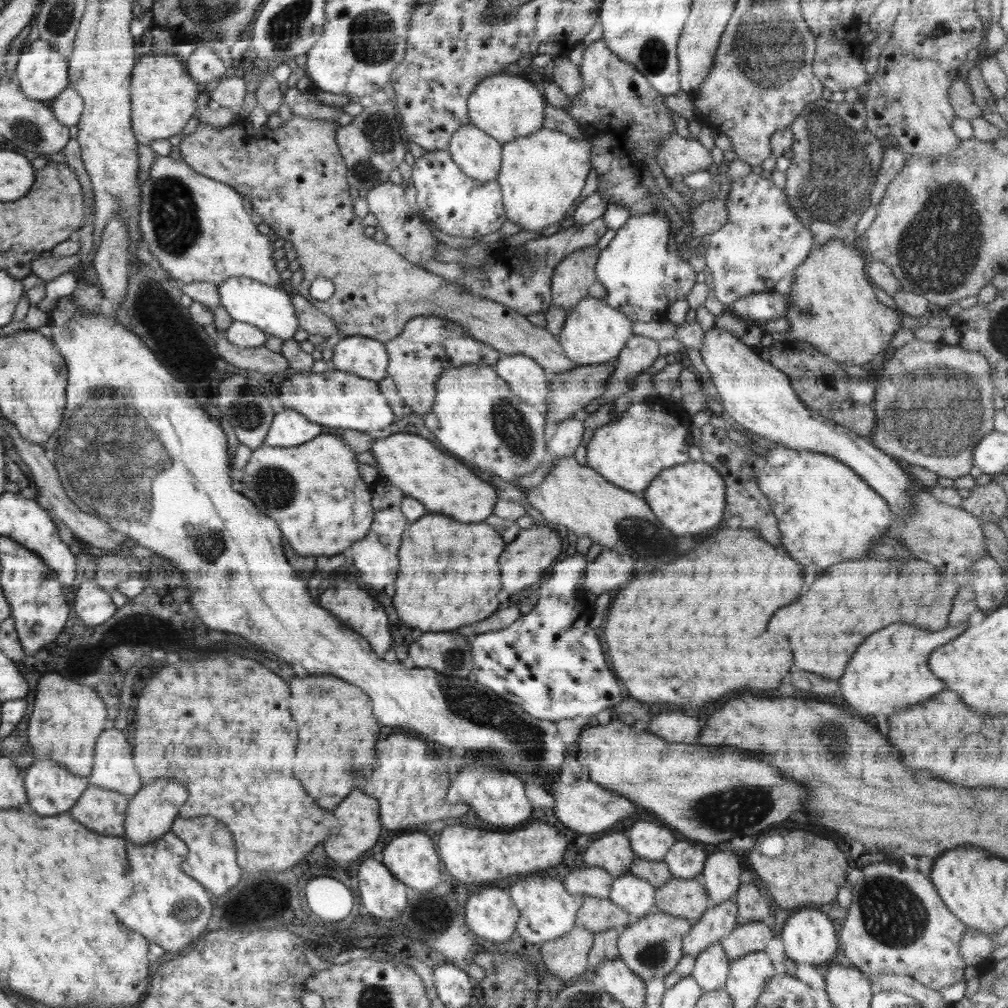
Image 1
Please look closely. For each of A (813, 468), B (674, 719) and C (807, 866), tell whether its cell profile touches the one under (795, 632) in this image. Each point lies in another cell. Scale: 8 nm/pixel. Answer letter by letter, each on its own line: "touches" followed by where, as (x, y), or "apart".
A: touches (842, 561)
B: apart
C: apart

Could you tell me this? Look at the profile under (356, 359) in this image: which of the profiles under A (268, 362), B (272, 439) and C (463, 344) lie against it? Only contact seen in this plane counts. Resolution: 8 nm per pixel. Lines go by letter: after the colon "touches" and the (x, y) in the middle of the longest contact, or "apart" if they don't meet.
A: apart
B: apart
C: touches (388, 358)

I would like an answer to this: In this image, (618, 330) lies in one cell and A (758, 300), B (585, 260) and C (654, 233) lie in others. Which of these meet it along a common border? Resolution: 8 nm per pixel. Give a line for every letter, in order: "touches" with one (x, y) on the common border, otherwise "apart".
A: apart
B: touches (577, 303)
C: touches (618, 310)

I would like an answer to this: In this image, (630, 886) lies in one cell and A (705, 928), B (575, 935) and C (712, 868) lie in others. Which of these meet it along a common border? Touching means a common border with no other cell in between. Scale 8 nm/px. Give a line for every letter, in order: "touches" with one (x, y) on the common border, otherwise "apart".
A: apart
B: apart
C: apart

